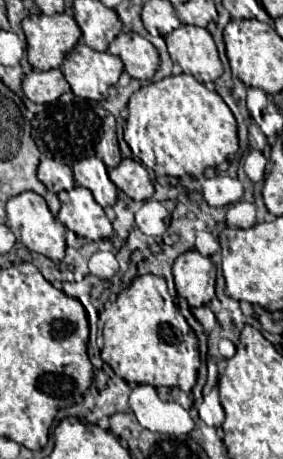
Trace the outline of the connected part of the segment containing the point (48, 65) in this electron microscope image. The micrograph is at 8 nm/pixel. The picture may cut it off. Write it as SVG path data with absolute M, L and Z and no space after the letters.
M66 13L30 15L22 21L22 29L28 43L28 63L40 71L58 69L66 53L82 37L78 23Z

